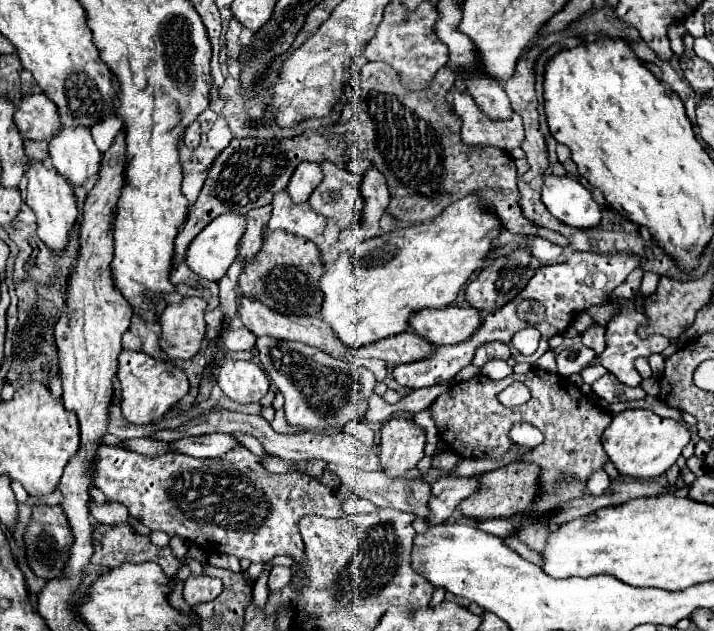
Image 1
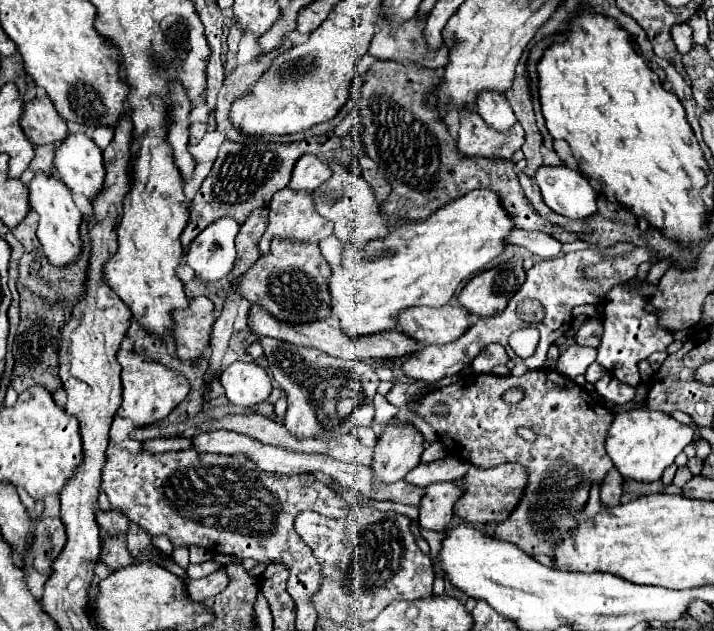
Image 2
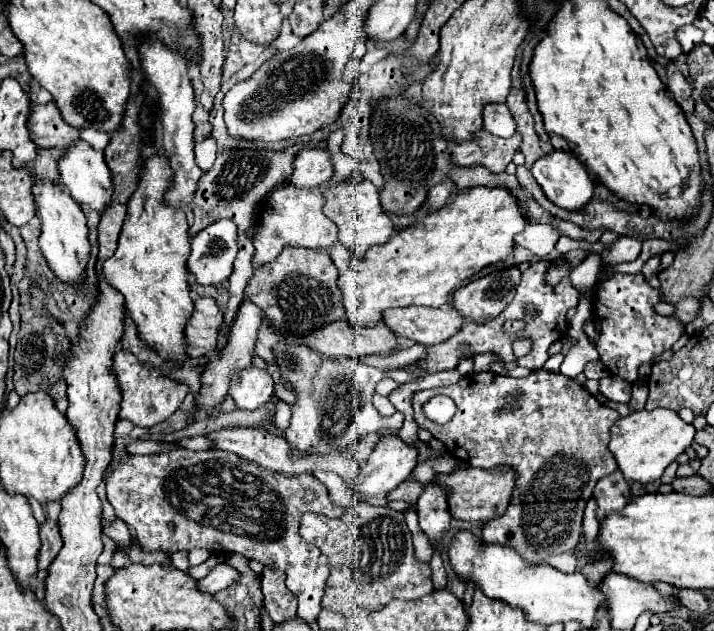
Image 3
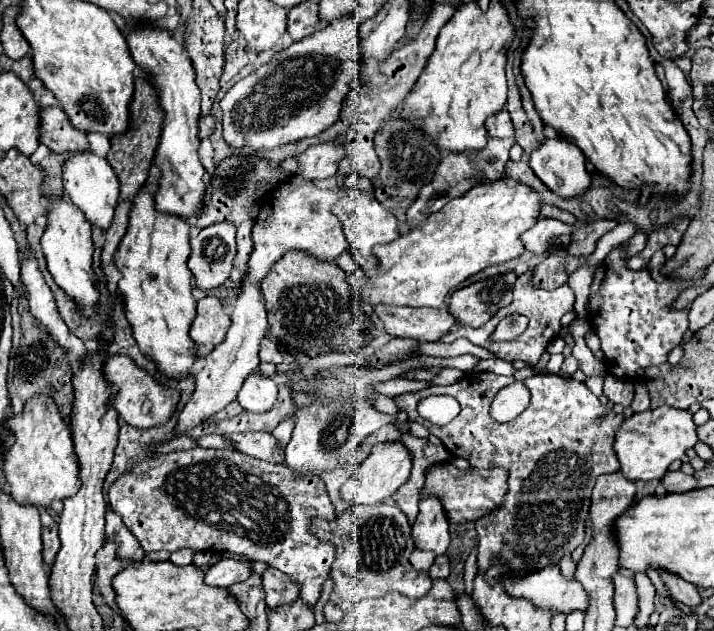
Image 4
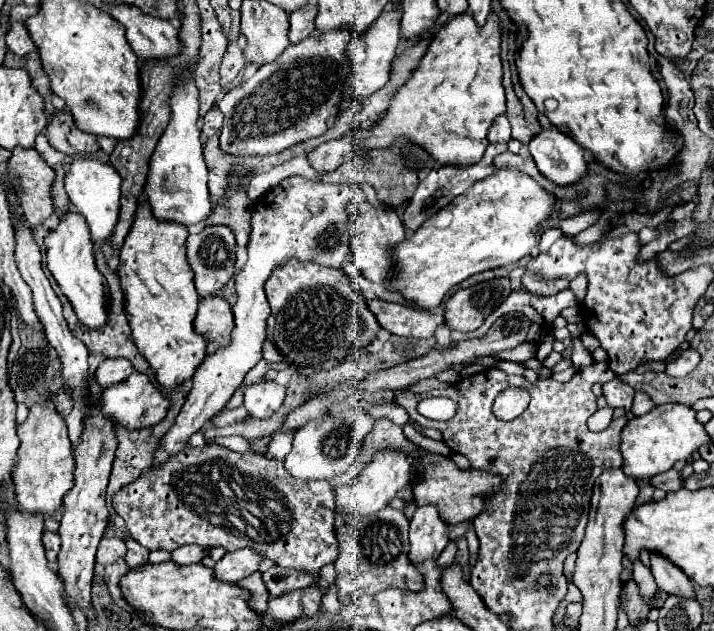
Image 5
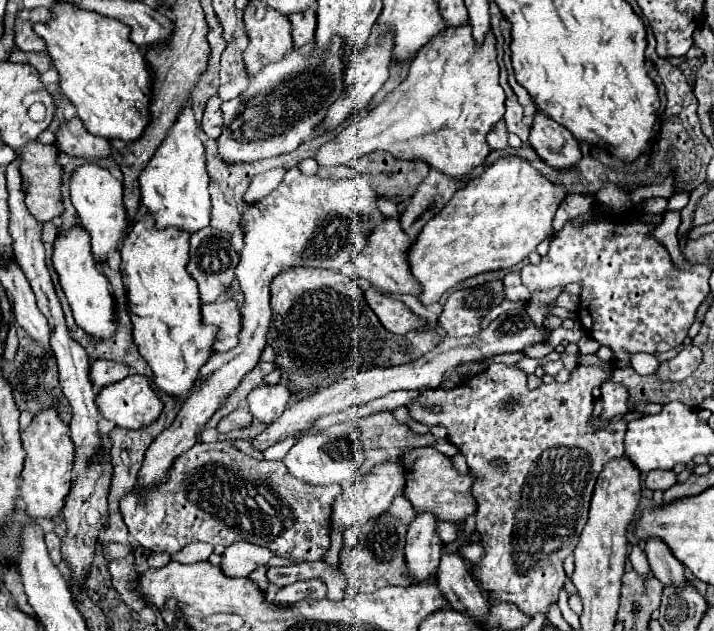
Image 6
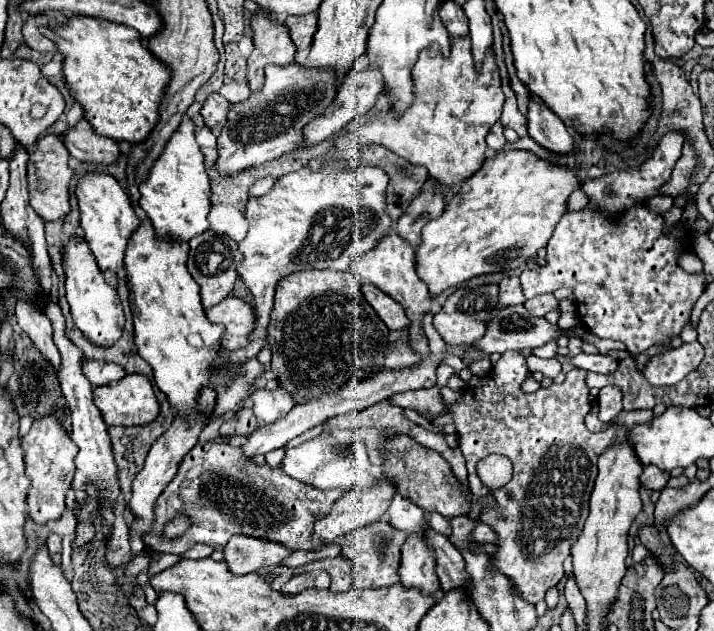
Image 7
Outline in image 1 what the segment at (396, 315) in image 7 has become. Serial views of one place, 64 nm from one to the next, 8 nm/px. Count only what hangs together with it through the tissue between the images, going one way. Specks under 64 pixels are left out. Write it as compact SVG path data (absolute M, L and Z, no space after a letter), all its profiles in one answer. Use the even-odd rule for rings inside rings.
M444 306L444 308L424 308L424 312L414 312L408 320L408 330L424 336L430 344L458 344L474 334L480 326L480 312L472 306Z

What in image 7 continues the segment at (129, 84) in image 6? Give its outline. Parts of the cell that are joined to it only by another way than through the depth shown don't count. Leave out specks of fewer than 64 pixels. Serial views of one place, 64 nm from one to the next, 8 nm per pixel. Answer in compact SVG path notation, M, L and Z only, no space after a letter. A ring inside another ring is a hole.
M70 16L68 24L48 30L44 28L44 34L56 42L58 50L66 56L64 74L66 82L76 92L76 100L84 106L86 120L92 124L94 132L118 142L130 142L140 144L152 128L156 128L156 120L160 114L160 96L164 96L164 84L168 84L168 72L164 72L164 64L156 64L156 56L148 52L144 46L144 40L140 40L140 34L134 28L114 24L100 18L86 18L86 16Z

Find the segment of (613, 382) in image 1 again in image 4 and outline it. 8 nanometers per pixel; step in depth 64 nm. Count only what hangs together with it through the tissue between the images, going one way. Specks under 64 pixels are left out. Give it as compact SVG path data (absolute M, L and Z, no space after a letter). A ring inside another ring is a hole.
M608 374L604 378L604 394L612 404L620 404L624 408L630 406L634 398L634 382L632 380L620 380L618 376Z

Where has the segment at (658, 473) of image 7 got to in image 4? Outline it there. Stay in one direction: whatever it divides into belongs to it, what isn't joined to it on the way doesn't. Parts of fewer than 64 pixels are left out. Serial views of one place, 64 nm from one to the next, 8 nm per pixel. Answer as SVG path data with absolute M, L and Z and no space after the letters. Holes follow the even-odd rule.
M676 470L676 472L666 472L660 478L660 484L668 490L668 492L688 492L696 488L696 480L694 476L686 476L684 472Z

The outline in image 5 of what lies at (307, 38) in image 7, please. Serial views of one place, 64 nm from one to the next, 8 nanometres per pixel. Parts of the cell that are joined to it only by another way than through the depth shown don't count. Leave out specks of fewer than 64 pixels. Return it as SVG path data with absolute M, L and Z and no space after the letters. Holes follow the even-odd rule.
M308 4L308 6L304 6L304 8L300 8L300 10L290 14L290 34L288 34L288 38L290 38L292 44L298 44L304 38L314 34L316 12L318 12L316 6Z

